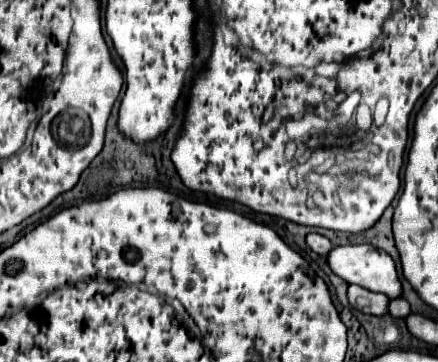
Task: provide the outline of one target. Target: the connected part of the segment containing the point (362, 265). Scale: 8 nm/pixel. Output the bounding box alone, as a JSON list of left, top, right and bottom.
[328,245,402,299]

